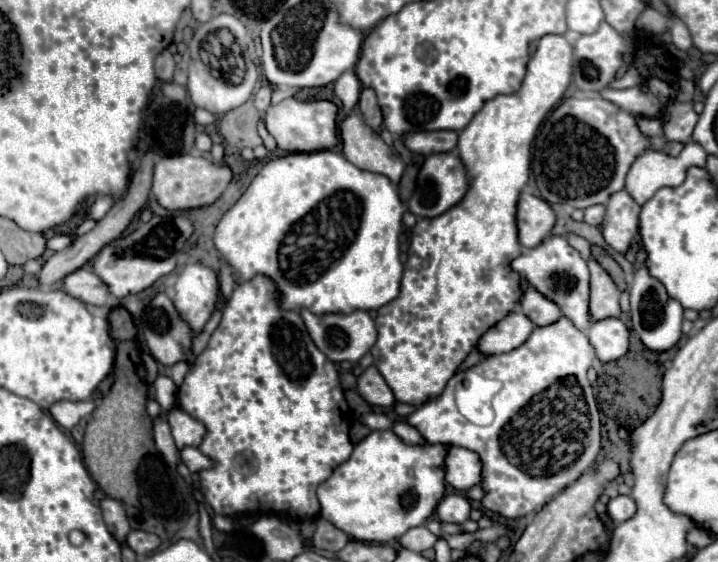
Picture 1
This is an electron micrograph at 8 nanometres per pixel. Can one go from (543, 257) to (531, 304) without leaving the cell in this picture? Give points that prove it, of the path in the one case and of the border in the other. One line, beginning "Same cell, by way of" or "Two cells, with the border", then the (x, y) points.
Two cells, with the border (525, 286), (532, 287), (540, 292), (540, 294), (543, 294), (544, 298), (555, 302), (560, 307), (563, 315)

